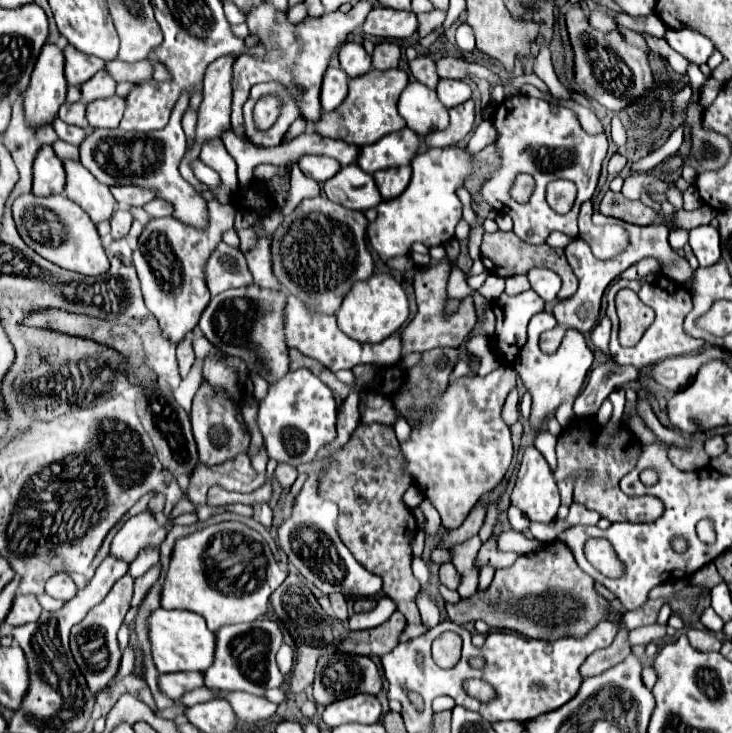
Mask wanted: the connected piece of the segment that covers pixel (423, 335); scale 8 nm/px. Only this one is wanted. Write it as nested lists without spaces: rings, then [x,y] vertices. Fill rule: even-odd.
[[[438,262],[438,264],[428,266],[428,268],[424,268],[424,270],[420,270],[416,274],[416,278],[414,278],[414,292],[416,292],[418,312],[416,312],[412,322],[402,332],[402,356],[410,354],[410,352],[424,352],[424,350],[438,348],[438,346],[458,348],[458,346],[462,346],[468,340],[470,330],[476,324],[472,296],[464,298],[460,308],[458,308],[458,312],[454,312],[450,318],[444,318],[444,314],[442,314],[444,304],[448,300],[448,296],[446,296],[448,274],[450,274],[450,262]]]

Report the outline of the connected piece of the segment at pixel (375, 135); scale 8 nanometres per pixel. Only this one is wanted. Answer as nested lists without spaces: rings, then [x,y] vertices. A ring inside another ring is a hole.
[[[400,68],[394,70],[370,70],[364,76],[351,78],[348,94],[342,104],[330,112],[324,112],[324,126],[328,138],[344,140],[354,146],[368,146],[378,142],[382,136],[402,130],[404,118],[398,114],[398,96],[408,84],[408,74]],[[346,106],[346,108],[344,108]]]

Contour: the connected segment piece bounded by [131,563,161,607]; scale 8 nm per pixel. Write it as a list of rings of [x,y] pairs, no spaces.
[[[158,563],[148,570],[143,576],[134,580],[134,593],[131,600],[131,607],[138,606],[150,589],[157,581],[161,572],[161,564]]]

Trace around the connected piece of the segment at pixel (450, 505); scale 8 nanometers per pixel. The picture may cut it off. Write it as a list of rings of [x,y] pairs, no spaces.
[[[498,368],[484,378],[462,376],[458,380],[450,380],[436,408],[432,408],[432,412],[426,412],[426,418],[420,422],[420,426],[412,430],[410,440],[402,444],[402,452],[408,460],[408,472],[416,480],[416,486],[422,490],[422,494],[434,502],[436,510],[442,516],[442,526],[448,530],[458,528],[466,520],[472,506],[480,500],[482,494],[490,492],[504,478],[512,462],[514,448],[510,440],[510,428],[504,424],[500,412],[510,390],[514,390],[516,386],[516,378],[518,372],[514,368]]]

